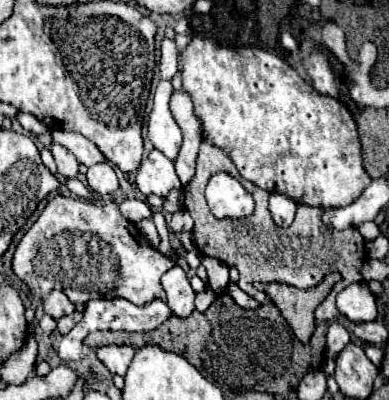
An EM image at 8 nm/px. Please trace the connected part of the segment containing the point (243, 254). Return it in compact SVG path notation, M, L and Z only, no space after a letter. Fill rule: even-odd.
M202 143L196 159L196 173L192 181L184 187L184 207L194 219L194 239L196 239L196 249L200 255L220 259L226 265L236 265L240 271L240 281L238 287L246 291L248 295L254 295L252 283L288 283L294 287L314 287L316 283L322 281L322 277L330 271L340 271L342 281L338 281L332 289L332 293L318 305L314 317L316 321L332 321L340 313L336 309L336 293L344 289L348 283L358 283L362 281L360 269L366 259L364 251L364 239L358 231L320 231L320 225L312 225L312 207L300 207L296 211L296 219L290 227L278 227L268 211L268 197L270 193L256 187L254 183L246 181L240 177L238 169L234 167L232 159L218 147ZM214 173L230 173L234 179L238 179L244 189L254 197L254 213L250 217L242 217L242 221L222 221L214 217L208 211L206 199L204 199L204 187L210 181Z

